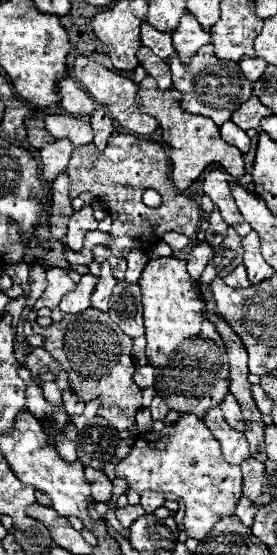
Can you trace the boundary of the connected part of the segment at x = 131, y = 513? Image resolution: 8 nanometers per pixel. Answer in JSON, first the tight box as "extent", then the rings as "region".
{"extent":[115,504,145,528],"region":[[[127,504],[125,508],[115,508],[115,514],[117,514],[117,520],[121,522],[121,526],[123,528],[129,528],[139,516],[143,516],[145,512],[143,512],[143,508],[137,504],[137,506],[131,506],[131,504]]]}

